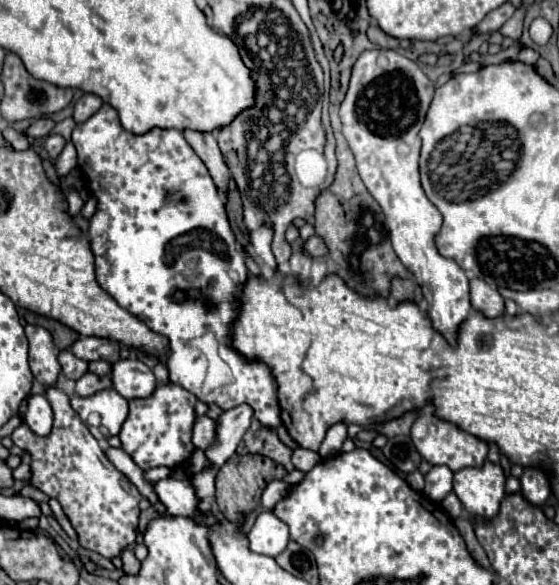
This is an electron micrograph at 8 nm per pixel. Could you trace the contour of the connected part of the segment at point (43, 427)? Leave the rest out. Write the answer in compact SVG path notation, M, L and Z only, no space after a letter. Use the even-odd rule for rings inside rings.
M31 395L27 399L25 423L39 437L47 437L51 433L51 427L53 427L53 411L51 411L49 401L43 395Z

